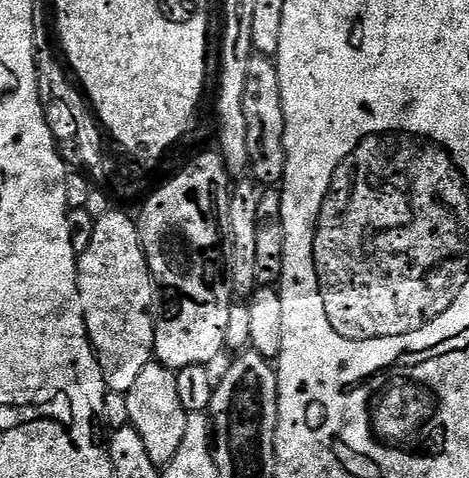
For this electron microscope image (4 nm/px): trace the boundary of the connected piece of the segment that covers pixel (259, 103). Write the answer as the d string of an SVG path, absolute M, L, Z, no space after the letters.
M255 54L248 65L248 89L244 89L244 117L250 150L250 168L253 178L262 185L281 184L286 175L286 150L284 149L284 109L280 93L280 77L273 58Z

